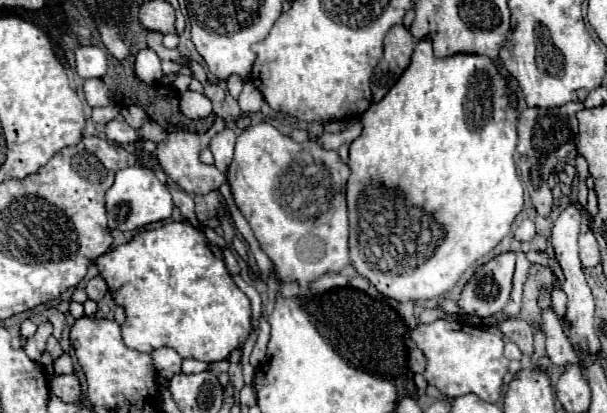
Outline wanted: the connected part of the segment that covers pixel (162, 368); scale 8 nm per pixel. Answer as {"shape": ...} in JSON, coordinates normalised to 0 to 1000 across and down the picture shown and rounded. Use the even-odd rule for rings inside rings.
{"shape":[[[264,840],[264,845],[250,850],[250,869],[254,869],[254,889],[257,889],[260,908],[267,908],[273,923],[280,923],[287,908],[297,903],[297,889],[300,889],[300,874],[303,874],[280,840]]]}

